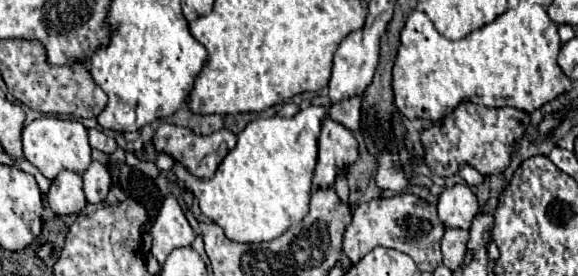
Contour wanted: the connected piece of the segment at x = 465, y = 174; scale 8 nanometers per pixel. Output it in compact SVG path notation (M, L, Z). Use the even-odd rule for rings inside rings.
M461 166L459 176L461 176L469 186L471 186L471 184L479 186L479 184L483 184L483 180L485 180L485 176L483 176L483 174L479 174L473 166Z

